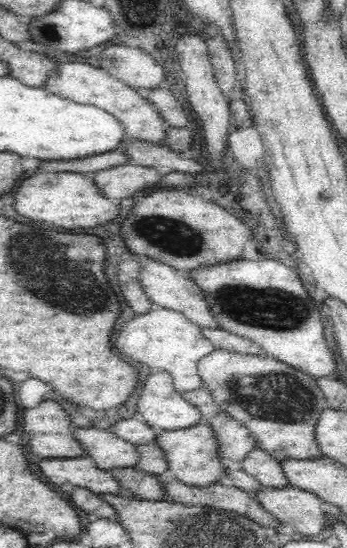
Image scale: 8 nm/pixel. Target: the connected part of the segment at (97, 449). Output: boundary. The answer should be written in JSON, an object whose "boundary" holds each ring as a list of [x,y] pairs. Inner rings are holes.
{"boundary":[[[109,426],[77,428],[76,437],[104,470],[137,466],[143,459],[143,452],[137,444],[121,440]]]}

